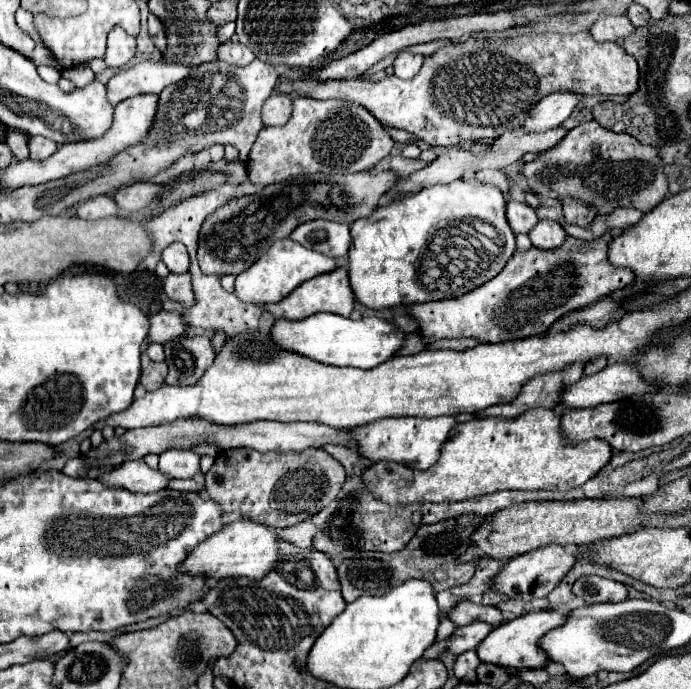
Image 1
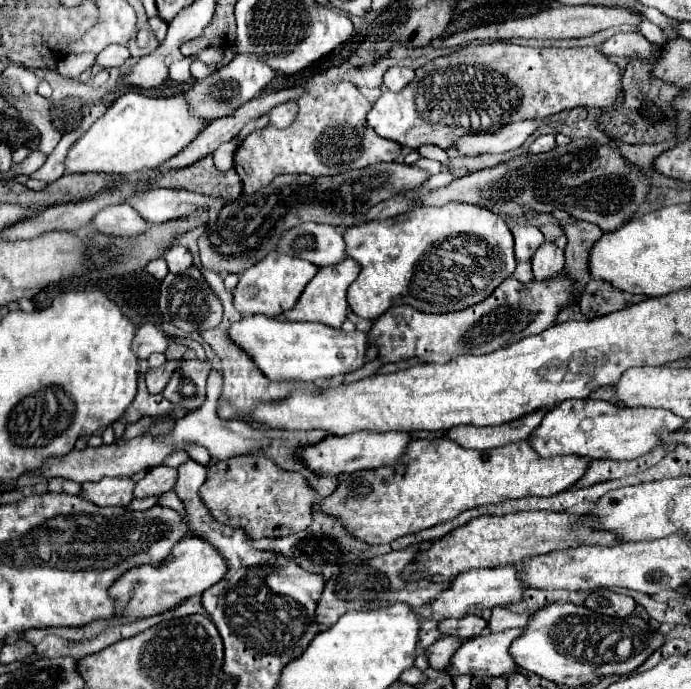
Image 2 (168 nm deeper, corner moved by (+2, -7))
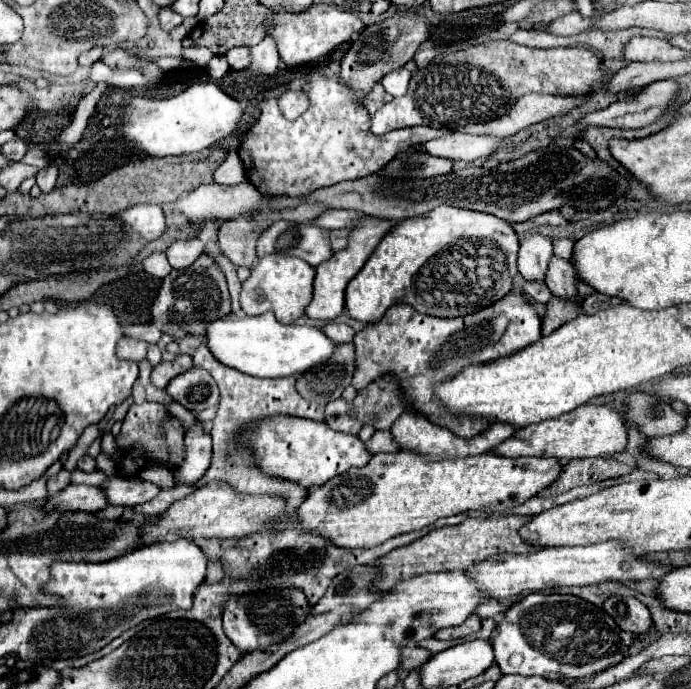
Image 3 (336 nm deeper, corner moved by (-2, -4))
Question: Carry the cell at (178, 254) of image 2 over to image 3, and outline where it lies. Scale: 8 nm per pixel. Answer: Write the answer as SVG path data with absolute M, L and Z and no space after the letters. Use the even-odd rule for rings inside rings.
M190 238L190 240L174 242L166 250L166 256L168 256L168 262L172 268L182 270L182 268L190 266L202 252L204 252L204 242L200 238Z

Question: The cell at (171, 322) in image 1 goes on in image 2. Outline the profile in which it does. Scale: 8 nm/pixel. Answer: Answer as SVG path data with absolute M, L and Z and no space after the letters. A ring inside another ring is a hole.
M144 323L136 337L134 337L134 353L138 355L138 359L148 359L152 353L164 353L168 349L170 337L166 335L164 329L160 329L154 323Z

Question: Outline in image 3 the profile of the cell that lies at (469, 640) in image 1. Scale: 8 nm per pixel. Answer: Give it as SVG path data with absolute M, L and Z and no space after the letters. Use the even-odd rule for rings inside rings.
M402 648L402 654L400 654L400 666L398 670L416 670L420 668L432 654L430 652L424 652L424 648Z

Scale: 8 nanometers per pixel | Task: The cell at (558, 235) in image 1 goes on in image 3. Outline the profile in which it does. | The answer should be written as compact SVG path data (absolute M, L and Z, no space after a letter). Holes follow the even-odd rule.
M562 258L550 260L548 272L546 272L546 286L558 298L576 298L578 296L578 290L576 290L578 282L576 282L576 274L574 274L570 260L562 260Z

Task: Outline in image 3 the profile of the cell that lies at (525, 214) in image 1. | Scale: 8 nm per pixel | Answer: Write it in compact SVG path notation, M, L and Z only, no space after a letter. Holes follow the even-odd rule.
M524 236L518 254L518 272L528 282L544 282L548 262L552 258L552 242L546 236Z

